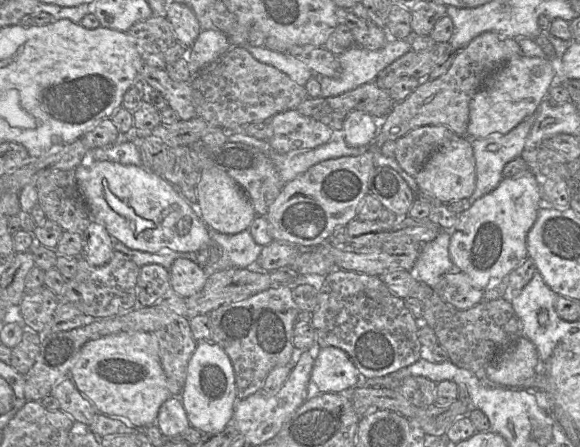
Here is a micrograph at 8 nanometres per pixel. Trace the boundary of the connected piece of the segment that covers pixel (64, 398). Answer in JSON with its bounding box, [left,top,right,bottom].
[50,375,99,426]

